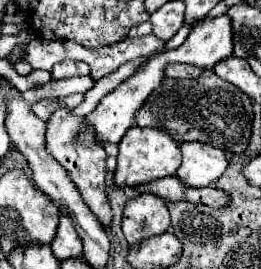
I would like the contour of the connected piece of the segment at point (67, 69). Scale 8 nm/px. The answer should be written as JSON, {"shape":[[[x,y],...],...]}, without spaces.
{"shape":[[[63,60],[63,62],[55,64],[53,70],[51,70],[51,76],[55,80],[73,78],[73,76],[79,76],[79,74],[89,74],[89,66],[83,64],[83,62],[75,62],[75,60]]]}

